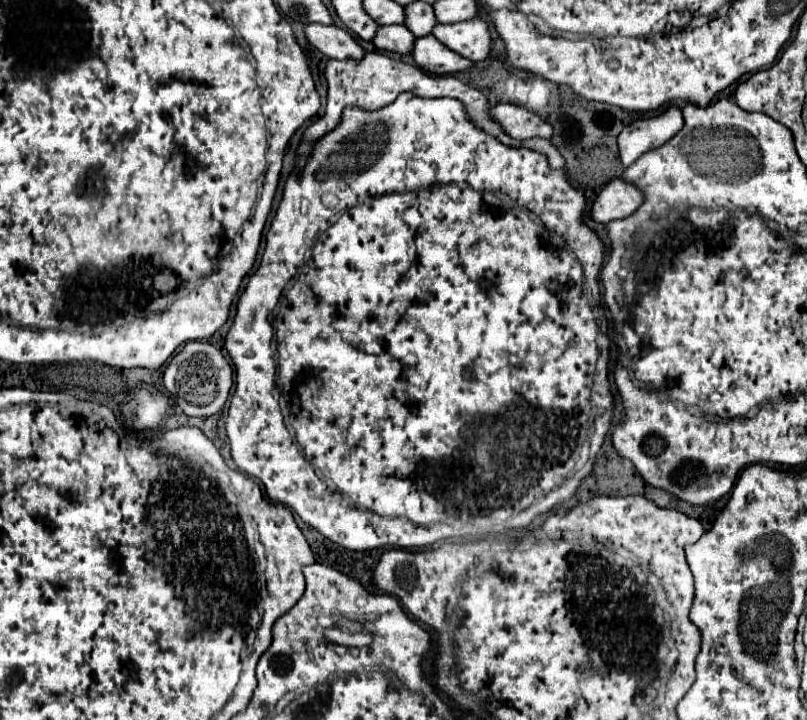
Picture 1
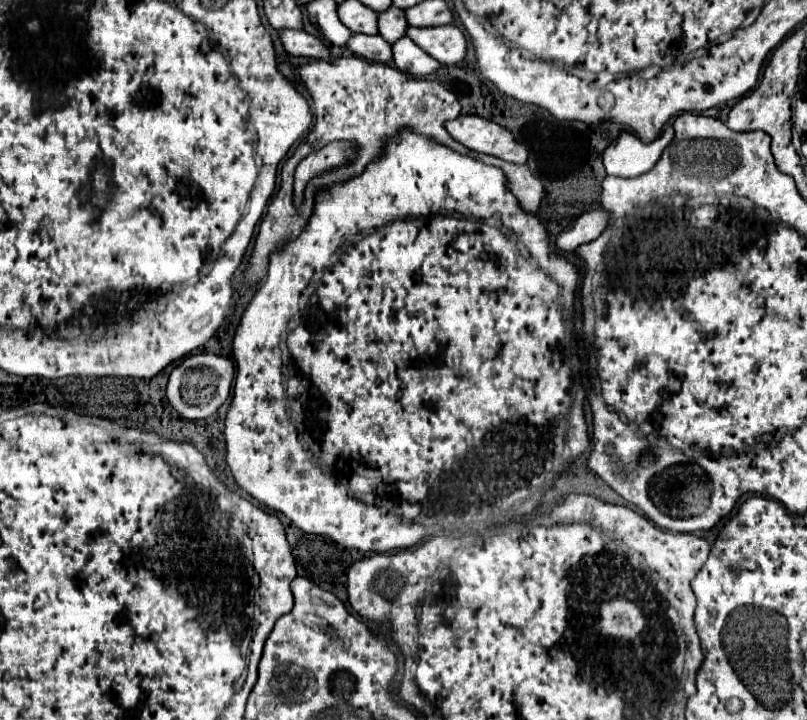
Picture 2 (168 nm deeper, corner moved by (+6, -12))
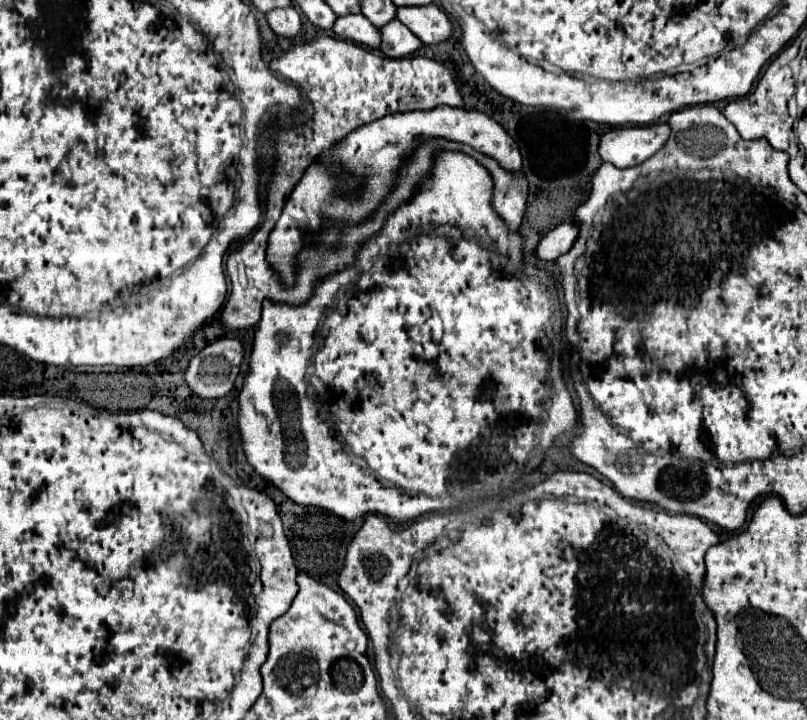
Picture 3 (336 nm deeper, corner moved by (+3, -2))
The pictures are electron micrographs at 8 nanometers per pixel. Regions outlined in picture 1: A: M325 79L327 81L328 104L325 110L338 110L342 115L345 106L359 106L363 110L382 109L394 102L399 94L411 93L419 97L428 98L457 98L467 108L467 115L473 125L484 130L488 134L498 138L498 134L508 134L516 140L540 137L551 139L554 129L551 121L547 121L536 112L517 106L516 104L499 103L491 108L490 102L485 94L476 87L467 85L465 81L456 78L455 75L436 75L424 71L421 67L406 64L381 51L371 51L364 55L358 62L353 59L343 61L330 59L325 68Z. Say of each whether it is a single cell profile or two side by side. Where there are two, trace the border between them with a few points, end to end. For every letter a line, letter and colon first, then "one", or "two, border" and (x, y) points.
A: two, border (491, 108), (491, 115), (507, 132)

